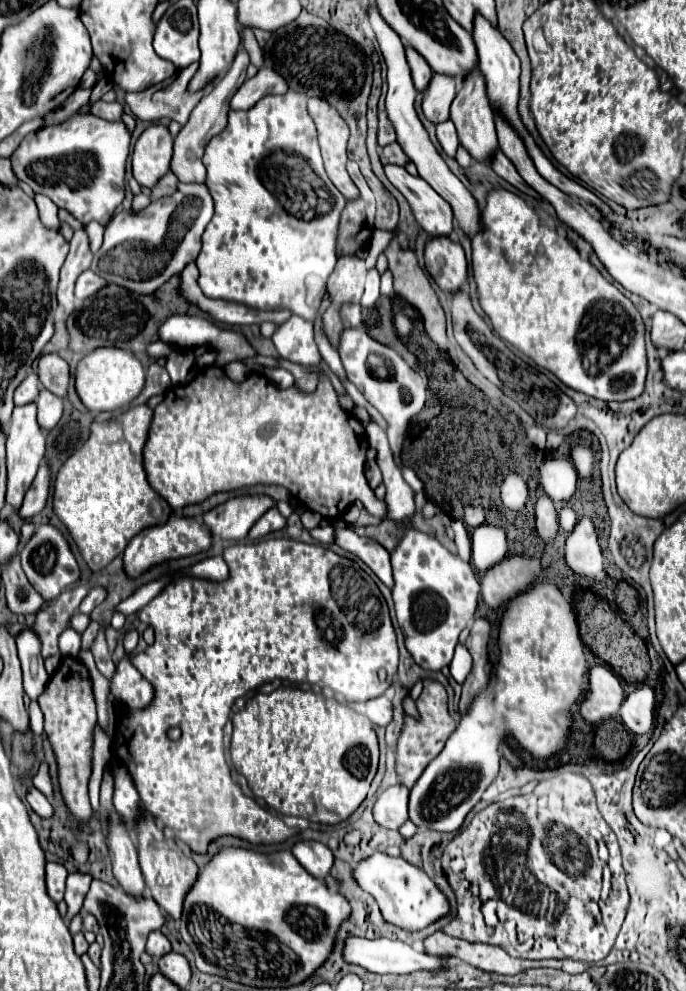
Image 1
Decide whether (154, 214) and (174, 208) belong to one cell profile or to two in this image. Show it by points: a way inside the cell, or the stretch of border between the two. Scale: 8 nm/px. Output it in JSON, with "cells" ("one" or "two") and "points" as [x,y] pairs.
{"cells":"one","points":[[164,211]]}

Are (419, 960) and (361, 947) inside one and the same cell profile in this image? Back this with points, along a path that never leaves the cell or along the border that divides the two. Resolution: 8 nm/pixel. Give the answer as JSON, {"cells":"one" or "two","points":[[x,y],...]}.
{"cells":"one","points":[[390,952]]}

